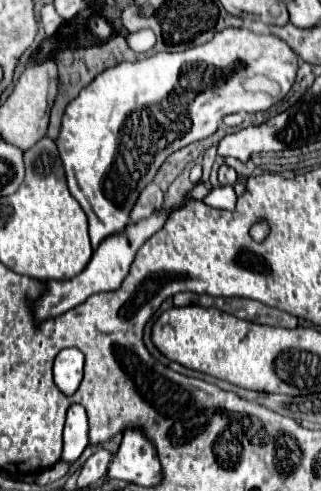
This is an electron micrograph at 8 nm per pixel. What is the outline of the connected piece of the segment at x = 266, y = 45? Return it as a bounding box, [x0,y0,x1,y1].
[55,28,297,250]

